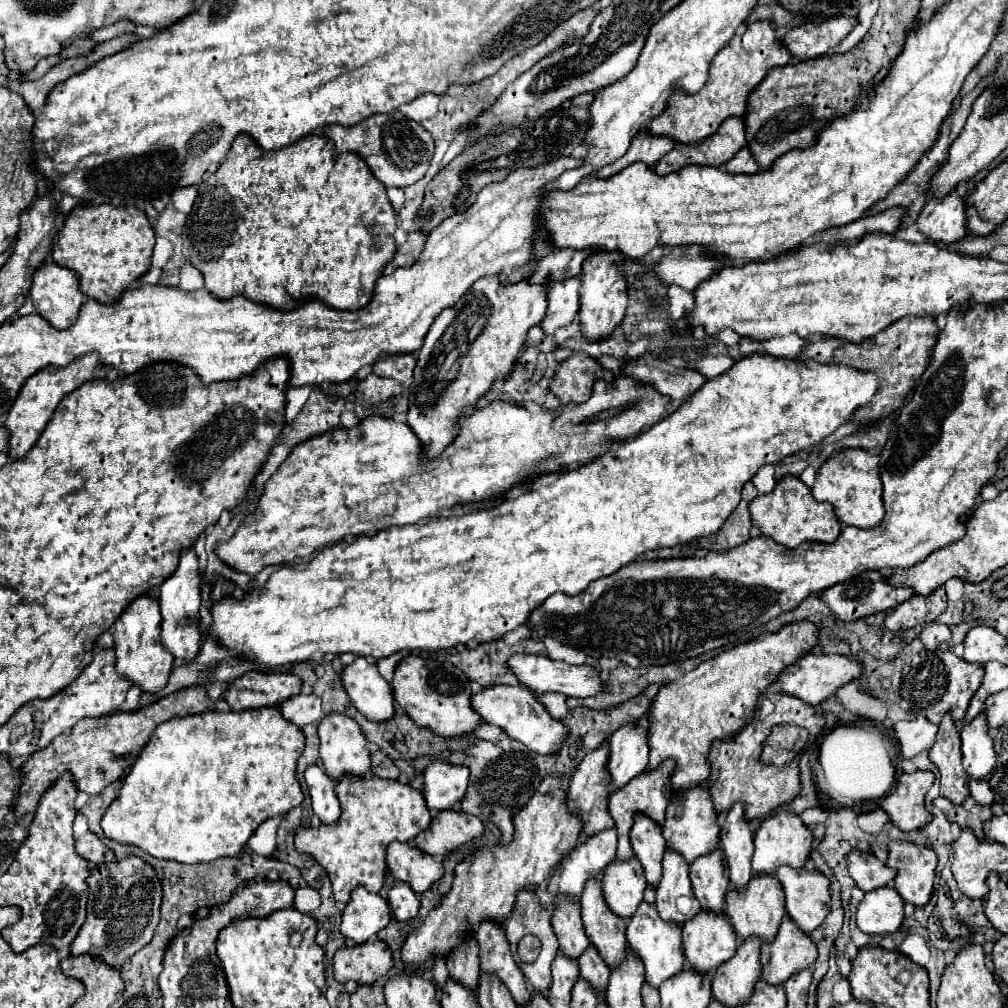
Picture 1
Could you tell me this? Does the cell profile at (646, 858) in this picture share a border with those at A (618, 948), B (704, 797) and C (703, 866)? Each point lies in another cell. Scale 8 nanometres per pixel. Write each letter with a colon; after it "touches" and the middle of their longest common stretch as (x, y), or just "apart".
A: apart
B: touches (663, 836)
C: apart

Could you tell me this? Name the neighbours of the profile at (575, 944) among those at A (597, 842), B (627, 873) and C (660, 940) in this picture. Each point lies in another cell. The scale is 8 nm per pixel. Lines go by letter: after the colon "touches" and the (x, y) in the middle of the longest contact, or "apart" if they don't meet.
A: touches (565, 894)
B: apart
C: apart

